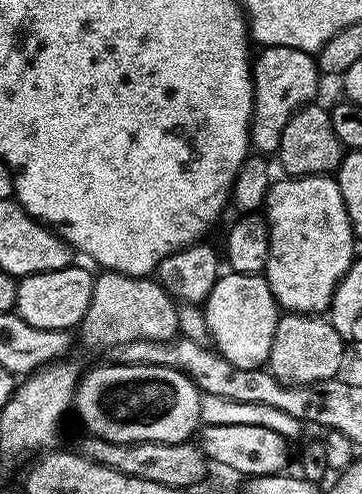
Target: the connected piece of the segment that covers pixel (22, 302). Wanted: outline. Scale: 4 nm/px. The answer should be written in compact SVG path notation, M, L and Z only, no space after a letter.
M71 265L64 269L56 269L52 273L36 273L23 275L18 279L16 293L16 313L28 325L36 325L36 329L56 329L70 331L77 328L82 318L88 313L88 305L92 301L92 289L95 276L89 275L79 265Z

